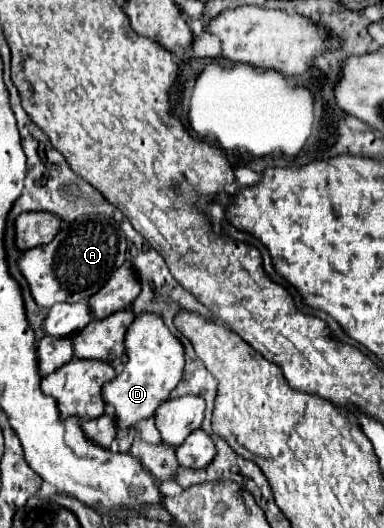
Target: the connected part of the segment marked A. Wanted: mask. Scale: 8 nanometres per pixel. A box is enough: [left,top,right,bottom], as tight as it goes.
[18,216,126,308]

